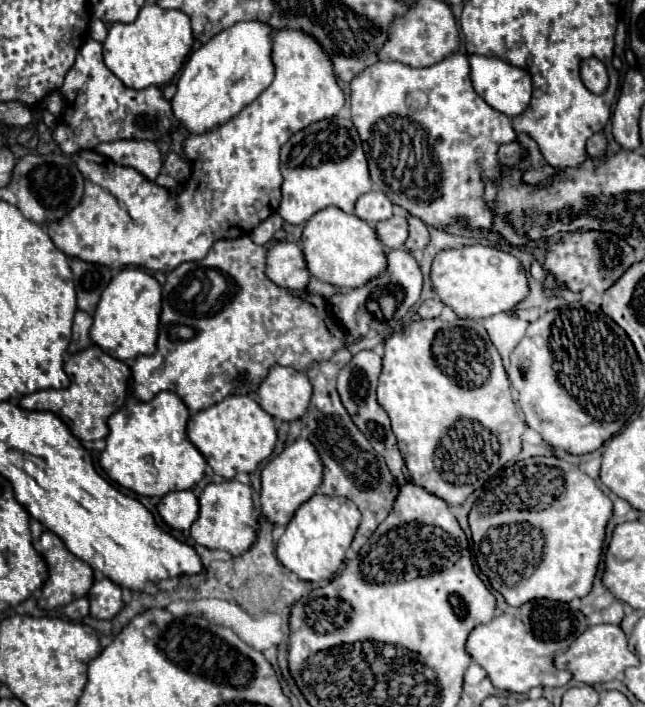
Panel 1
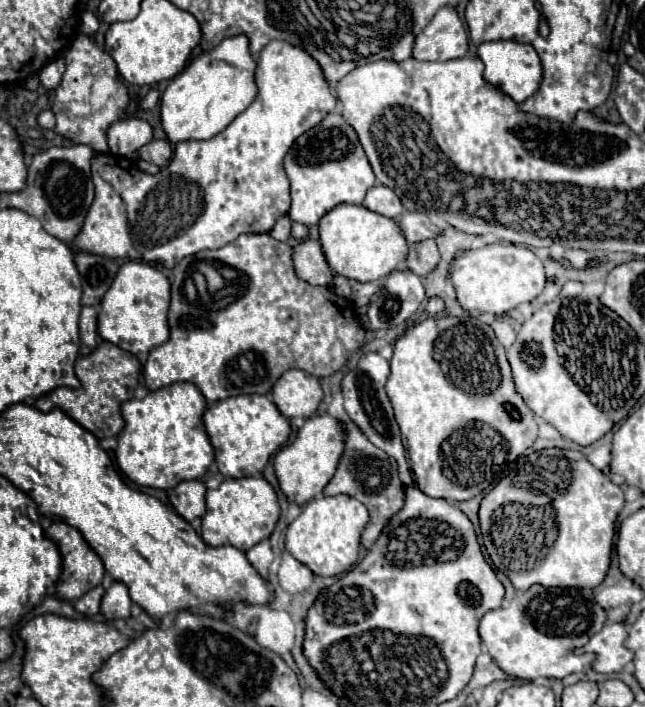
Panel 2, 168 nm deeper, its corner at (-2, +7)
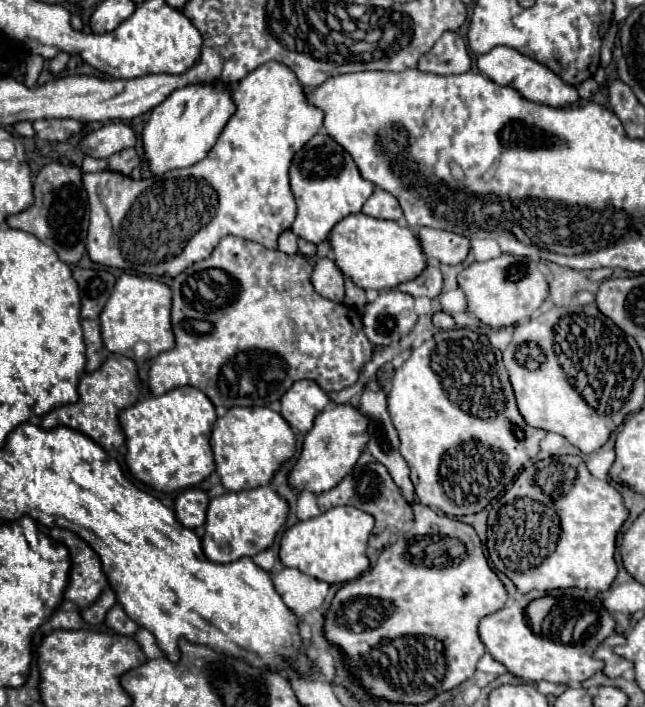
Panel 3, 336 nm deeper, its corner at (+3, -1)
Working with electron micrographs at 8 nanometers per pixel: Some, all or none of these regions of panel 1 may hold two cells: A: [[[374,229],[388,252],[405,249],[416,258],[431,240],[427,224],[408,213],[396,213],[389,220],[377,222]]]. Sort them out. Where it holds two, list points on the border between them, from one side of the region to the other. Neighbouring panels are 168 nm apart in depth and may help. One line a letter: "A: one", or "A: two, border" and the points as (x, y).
A: two, border (404, 214), (407, 219), (408, 236), (403, 244), (403, 248)

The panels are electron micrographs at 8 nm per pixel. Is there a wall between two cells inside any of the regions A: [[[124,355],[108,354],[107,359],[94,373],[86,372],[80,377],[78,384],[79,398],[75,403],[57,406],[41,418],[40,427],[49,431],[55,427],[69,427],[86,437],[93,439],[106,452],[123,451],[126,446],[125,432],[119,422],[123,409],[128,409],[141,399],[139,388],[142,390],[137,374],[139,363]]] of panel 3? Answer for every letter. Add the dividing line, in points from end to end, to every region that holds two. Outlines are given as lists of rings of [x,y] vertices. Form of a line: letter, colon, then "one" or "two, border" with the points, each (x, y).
A: one

